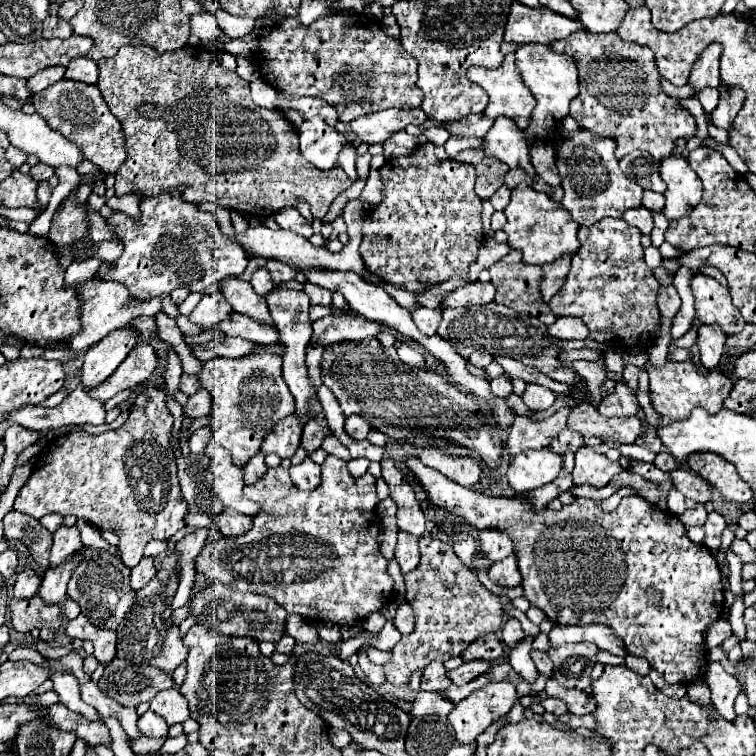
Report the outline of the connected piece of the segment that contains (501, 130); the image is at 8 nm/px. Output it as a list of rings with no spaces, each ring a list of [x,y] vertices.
[[[506,116],[496,118],[490,132],[484,136],[482,150],[496,156],[500,162],[508,164],[510,168],[524,168],[530,178],[536,178],[534,166],[530,164],[530,152],[524,132]]]

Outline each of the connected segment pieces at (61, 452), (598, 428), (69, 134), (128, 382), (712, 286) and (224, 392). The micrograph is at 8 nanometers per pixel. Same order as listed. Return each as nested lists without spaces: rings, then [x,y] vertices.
[[[148,386],[138,396],[130,408],[128,420],[118,430],[108,430],[104,434],[92,436],[84,430],[74,430],[64,436],[52,438],[38,456],[38,466],[34,468],[30,480],[20,490],[14,510],[24,512],[32,518],[42,518],[44,514],[58,512],[62,516],[76,516],[88,520],[100,530],[112,530],[120,536],[122,562],[134,568],[150,540],[168,540],[180,528],[184,528],[184,514],[188,504],[182,498],[180,484],[176,478],[176,456],[170,450],[170,434],[174,426],[174,416],[166,408],[166,396],[160,388]]]
[[[590,402],[578,404],[568,418],[568,428],[582,434],[584,444],[598,454],[622,444],[634,444],[640,434],[640,420],[632,418],[604,418]]]
[[[58,80],[48,86],[44,92],[32,96],[32,104],[36,112],[44,116],[52,130],[60,132],[64,138],[74,142],[82,154],[82,158],[96,164],[106,174],[118,172],[124,162],[124,134],[120,122],[108,110],[100,90],[96,84],[76,82],[76,80]]]
[[[138,344],[136,348],[132,348],[124,364],[120,364],[120,368],[116,368],[116,372],[108,376],[108,380],[104,380],[104,384],[88,388],[86,392],[90,398],[108,402],[118,392],[148,380],[154,374],[156,366],[158,366],[158,358],[154,348],[150,344]]]
[[[696,274],[690,282],[696,300],[696,318],[702,324],[718,324],[728,336],[738,334],[744,328],[744,318],[730,300],[730,292],[718,280]]]
[[[254,348],[248,356],[242,356],[242,358],[212,358],[202,364],[198,378],[202,380],[204,388],[212,392],[212,412],[208,414],[212,436],[218,444],[222,444],[230,452],[232,462],[236,466],[246,466],[248,460],[256,452],[260,452],[264,432],[272,428],[276,420],[282,420],[284,416],[290,416],[296,412],[292,394],[288,392],[288,386],[284,384],[284,378],[282,378],[282,356],[278,354]]]

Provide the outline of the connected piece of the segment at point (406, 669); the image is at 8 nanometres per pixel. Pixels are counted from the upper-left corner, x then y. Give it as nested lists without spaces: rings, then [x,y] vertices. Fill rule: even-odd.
[[[422,536],[420,554],[422,560],[416,570],[406,574],[406,598],[416,612],[416,630],[402,636],[392,650],[392,660],[384,664],[386,680],[394,686],[406,686],[412,672],[426,668],[432,660],[446,662],[460,656],[472,640],[500,630],[504,622],[500,598],[480,584],[472,568],[460,562],[448,542]]]

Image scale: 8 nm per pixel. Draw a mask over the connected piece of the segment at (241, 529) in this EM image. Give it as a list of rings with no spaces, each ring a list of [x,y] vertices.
[[[226,508],[220,516],[218,516],[218,526],[222,536],[242,536],[252,528],[252,518],[244,516],[236,510]]]

